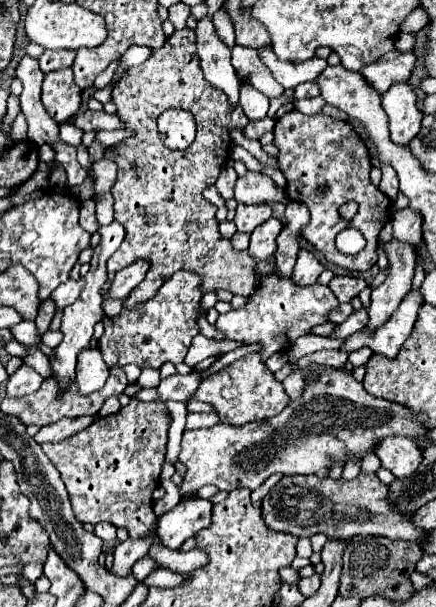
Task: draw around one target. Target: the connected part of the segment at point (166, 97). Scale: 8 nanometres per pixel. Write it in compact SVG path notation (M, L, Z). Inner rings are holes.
M182 29L174 31L174 35L160 47L154 49L152 55L138 67L130 67L128 73L120 79L120 83L112 91L112 101L118 107L120 119L126 123L126 129L136 131L136 137L130 137L122 143L116 145L116 163L118 163L118 175L116 181L110 189L114 197L114 219L126 229L126 237L118 251L108 259L108 271L120 271L126 265L130 265L136 259L148 259L150 271L146 277L132 289L128 299L124 301L126 307L136 307L156 295L160 285L172 277L180 269L190 269L202 275L204 285L202 291L214 291L214 289L226 289L232 291L234 295L258 291L258 273L256 273L256 261L248 255L248 251L236 251L228 239L224 239L218 231L218 221L216 221L216 207L202 197L202 191L210 185L216 183L220 169L230 157L230 147L232 141L228 137L232 127L244 129L248 123L248 117L242 113L242 107L238 105L236 109L230 107L226 93L214 89L202 75L200 63L196 61L196 41L194 41L194 31L192 29ZM170 107L180 107L186 109L194 115L196 119L196 139L192 147L184 151L172 151L160 143L160 135L156 129L156 119L162 111Z

